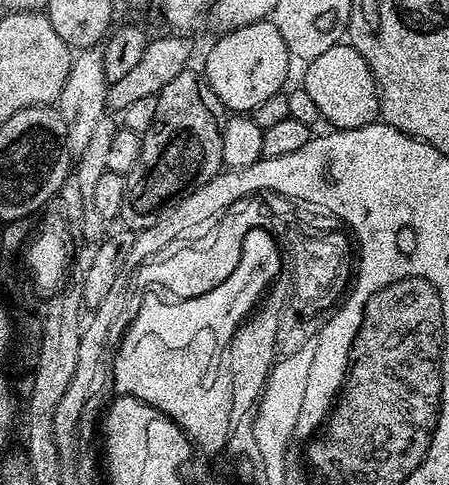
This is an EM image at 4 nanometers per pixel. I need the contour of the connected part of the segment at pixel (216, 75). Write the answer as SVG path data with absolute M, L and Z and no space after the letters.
M271 19L255 21L246 27L220 33L217 38L204 61L202 76L214 95L218 95L225 110L236 115L251 114L258 103L263 103L270 99L270 95L285 88L290 54L282 35L278 35L278 27Z

